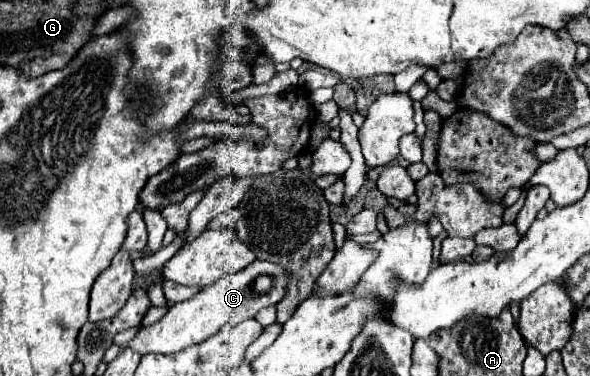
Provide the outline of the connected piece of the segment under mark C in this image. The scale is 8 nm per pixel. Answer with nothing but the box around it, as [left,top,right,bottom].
[129,260,287,356]

